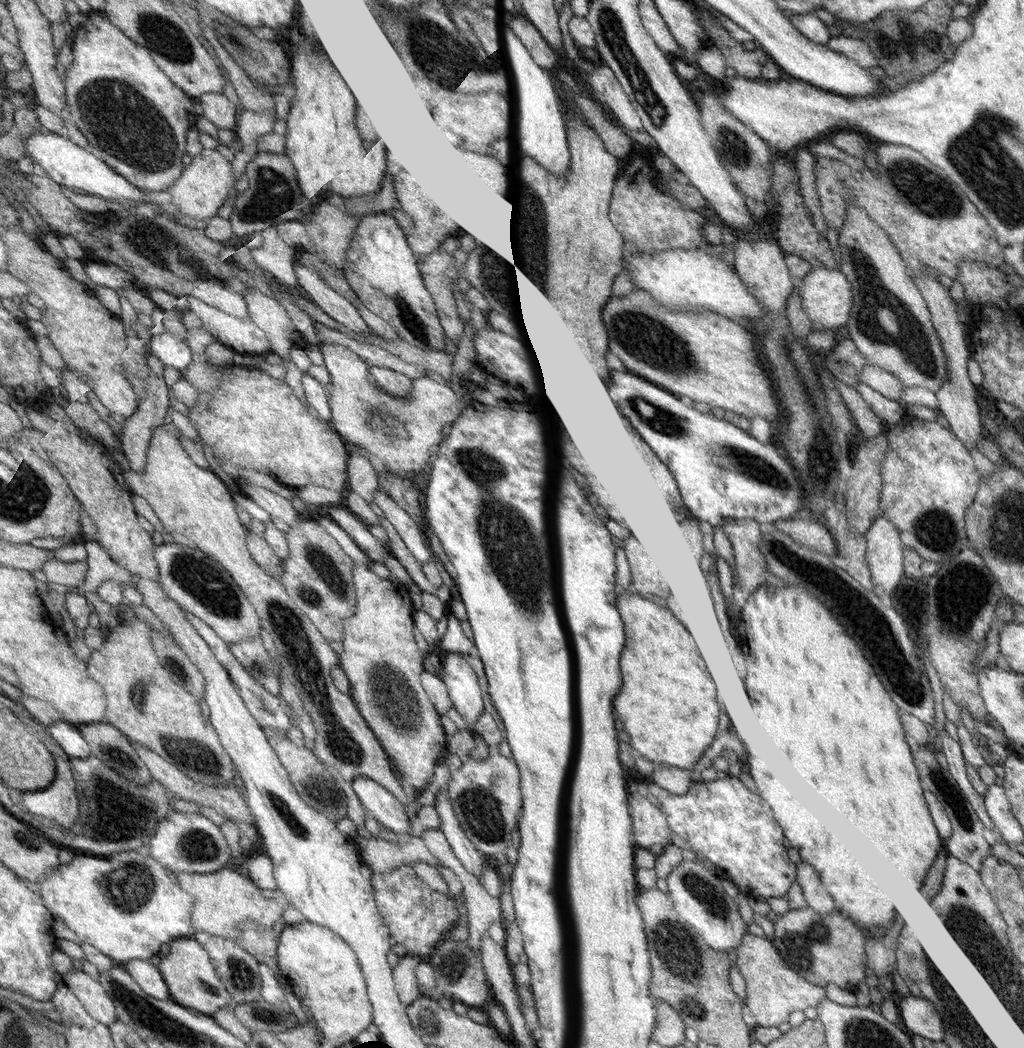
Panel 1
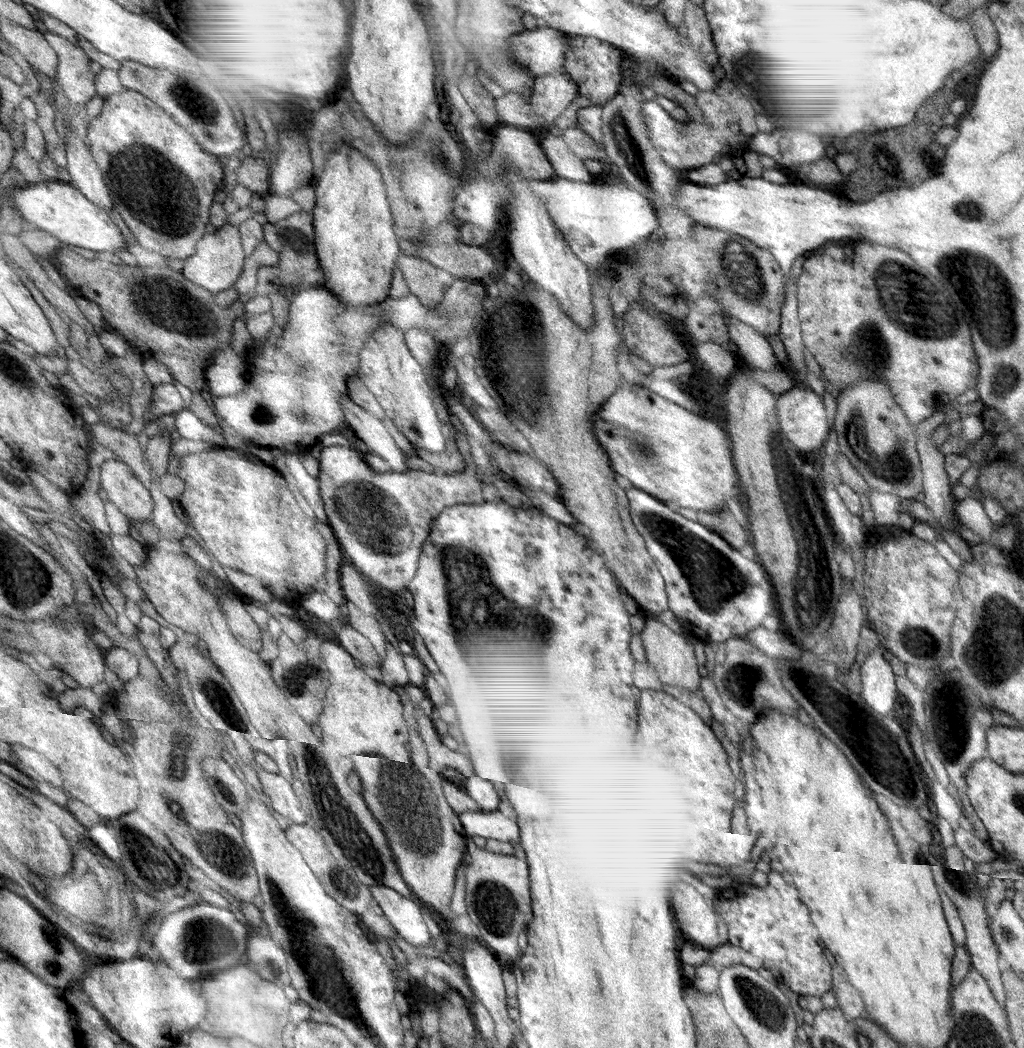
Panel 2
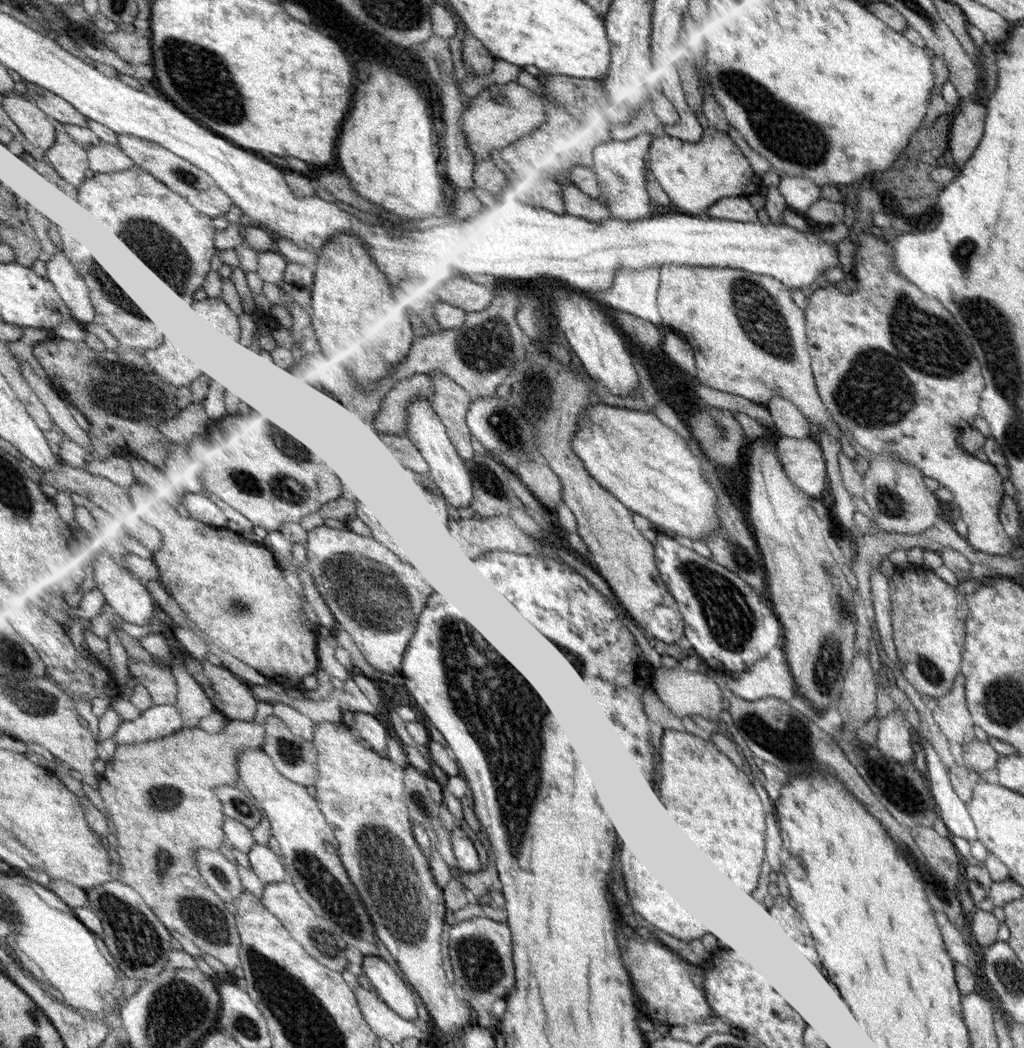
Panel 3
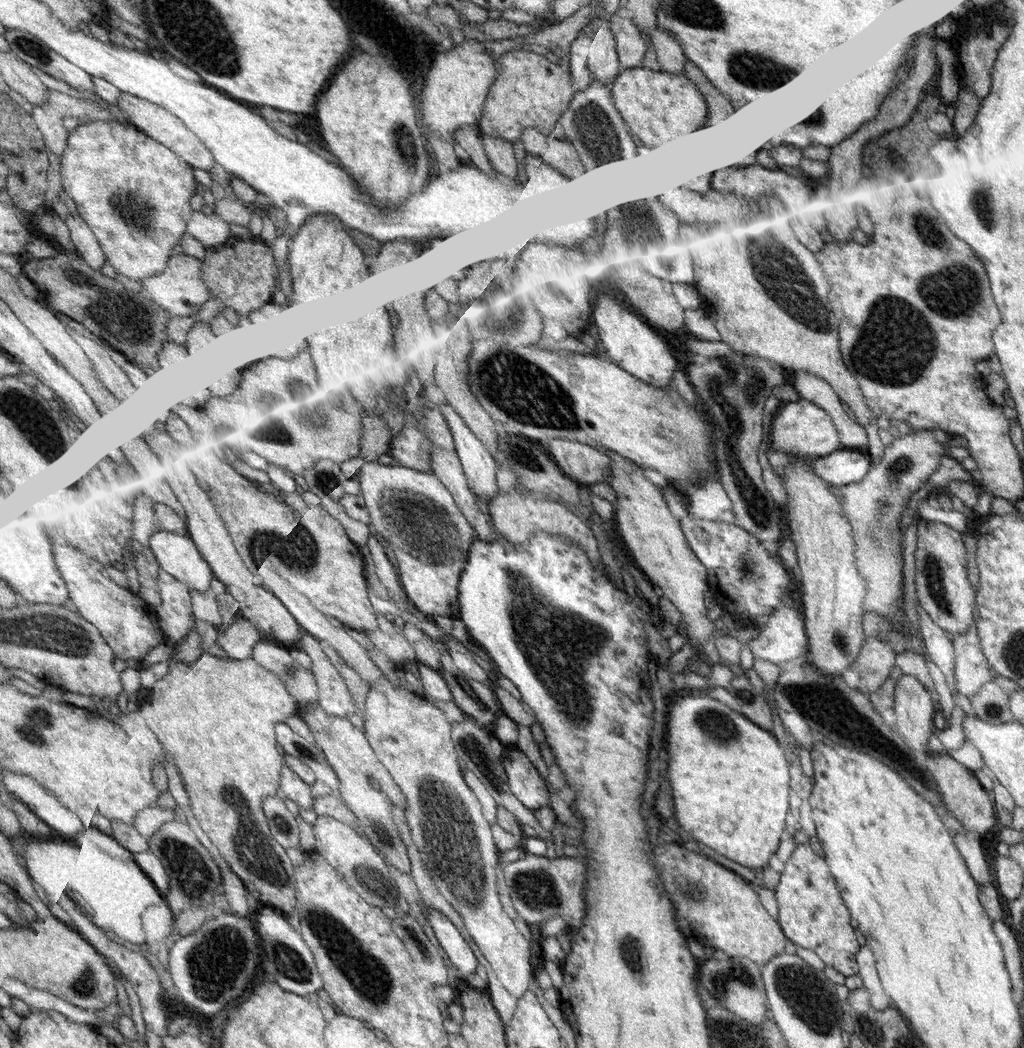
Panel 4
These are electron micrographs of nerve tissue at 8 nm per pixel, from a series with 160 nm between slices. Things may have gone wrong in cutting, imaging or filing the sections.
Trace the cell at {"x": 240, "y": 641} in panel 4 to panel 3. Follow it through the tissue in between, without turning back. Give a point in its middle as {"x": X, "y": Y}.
{"x": 158, "y": 721}

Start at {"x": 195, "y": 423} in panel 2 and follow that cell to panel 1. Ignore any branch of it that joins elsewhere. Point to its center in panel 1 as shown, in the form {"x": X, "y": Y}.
{"x": 172, "y": 352}

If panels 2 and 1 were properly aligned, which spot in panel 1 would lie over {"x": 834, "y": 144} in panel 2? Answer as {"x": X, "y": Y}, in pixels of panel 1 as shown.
{"x": 836, "y": 37}

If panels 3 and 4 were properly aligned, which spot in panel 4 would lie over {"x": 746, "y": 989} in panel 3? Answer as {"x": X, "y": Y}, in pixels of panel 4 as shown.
{"x": 803, "y": 908}

